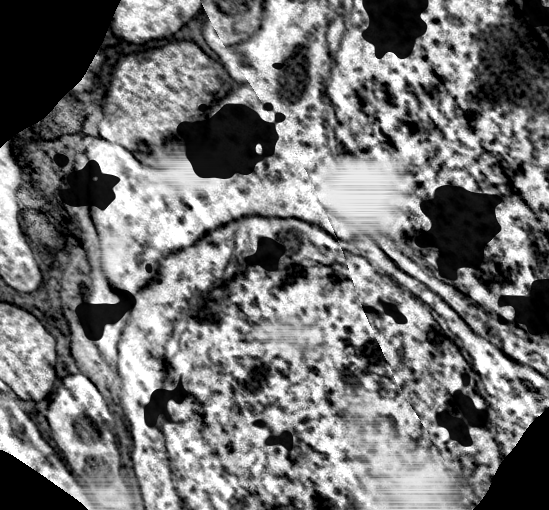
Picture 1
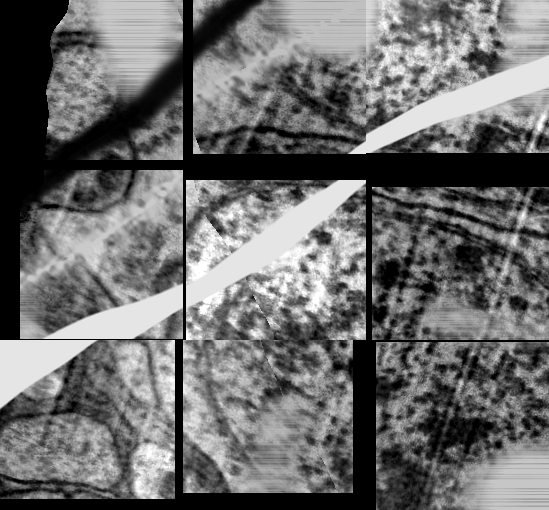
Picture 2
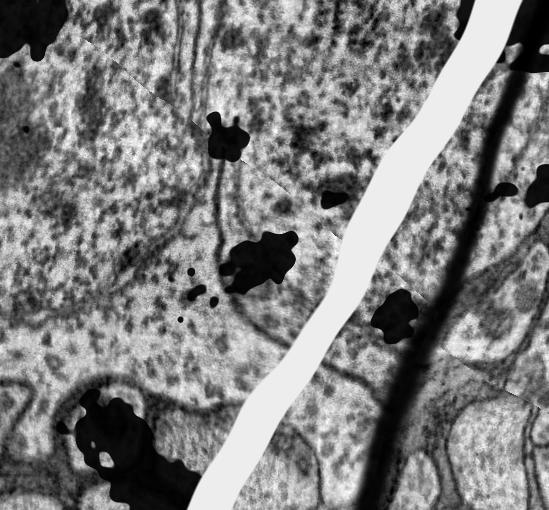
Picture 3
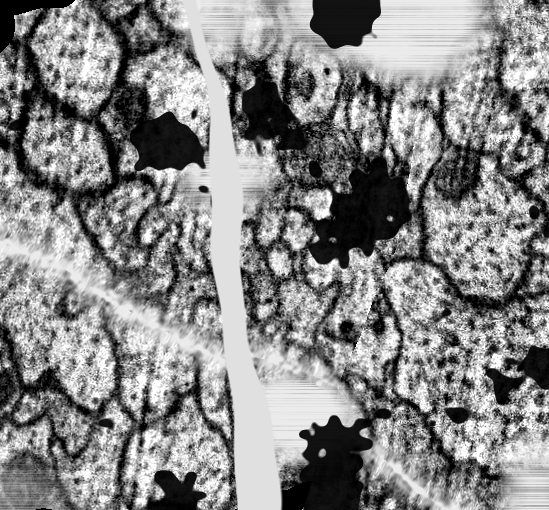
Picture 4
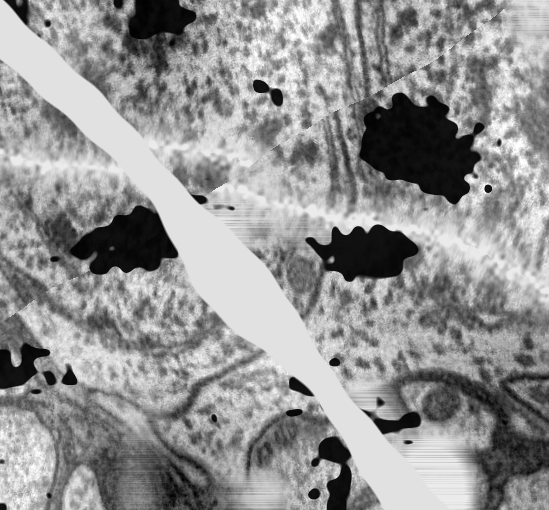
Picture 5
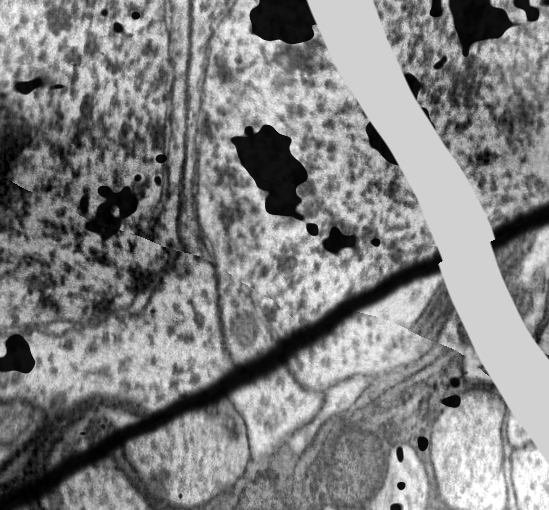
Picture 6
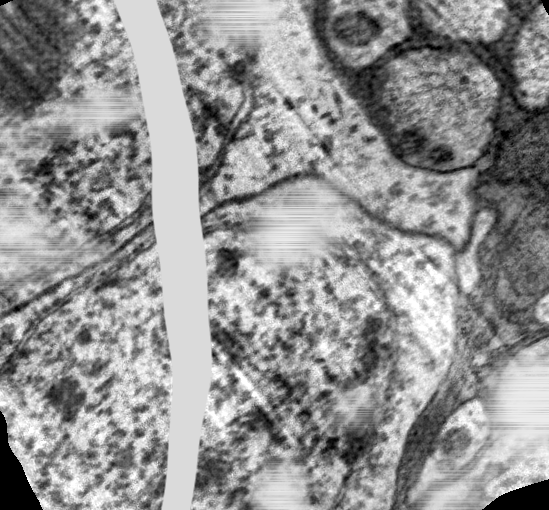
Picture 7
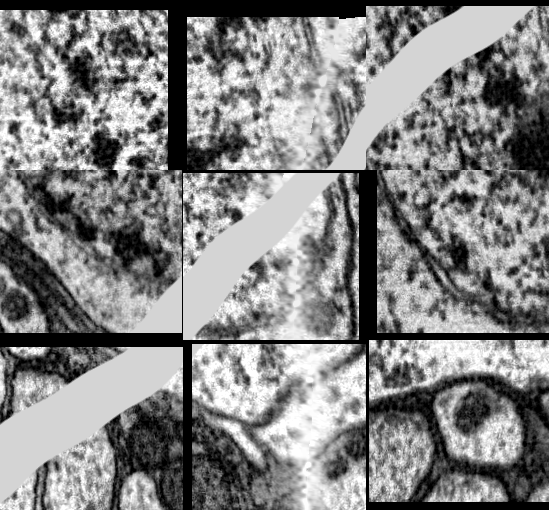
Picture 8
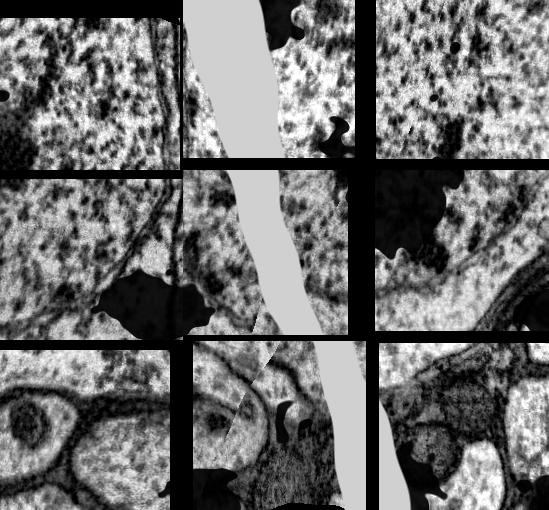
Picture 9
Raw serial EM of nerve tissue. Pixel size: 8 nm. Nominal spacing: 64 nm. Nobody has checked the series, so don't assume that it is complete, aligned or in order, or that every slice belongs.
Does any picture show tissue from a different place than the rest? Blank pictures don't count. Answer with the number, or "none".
4

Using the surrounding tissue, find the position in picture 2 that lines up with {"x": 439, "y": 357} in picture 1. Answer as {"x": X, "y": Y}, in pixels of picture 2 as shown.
{"x": 484, "y": 271}

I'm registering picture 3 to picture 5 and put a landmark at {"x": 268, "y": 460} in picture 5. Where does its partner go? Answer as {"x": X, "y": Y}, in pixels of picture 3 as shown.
{"x": 297, "y": 468}

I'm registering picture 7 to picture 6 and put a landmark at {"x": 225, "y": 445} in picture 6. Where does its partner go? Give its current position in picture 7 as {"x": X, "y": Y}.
{"x": 457, "y": 143}

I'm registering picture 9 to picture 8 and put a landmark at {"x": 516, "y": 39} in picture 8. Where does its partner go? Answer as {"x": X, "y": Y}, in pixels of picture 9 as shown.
{"x": 18, "y": 42}

